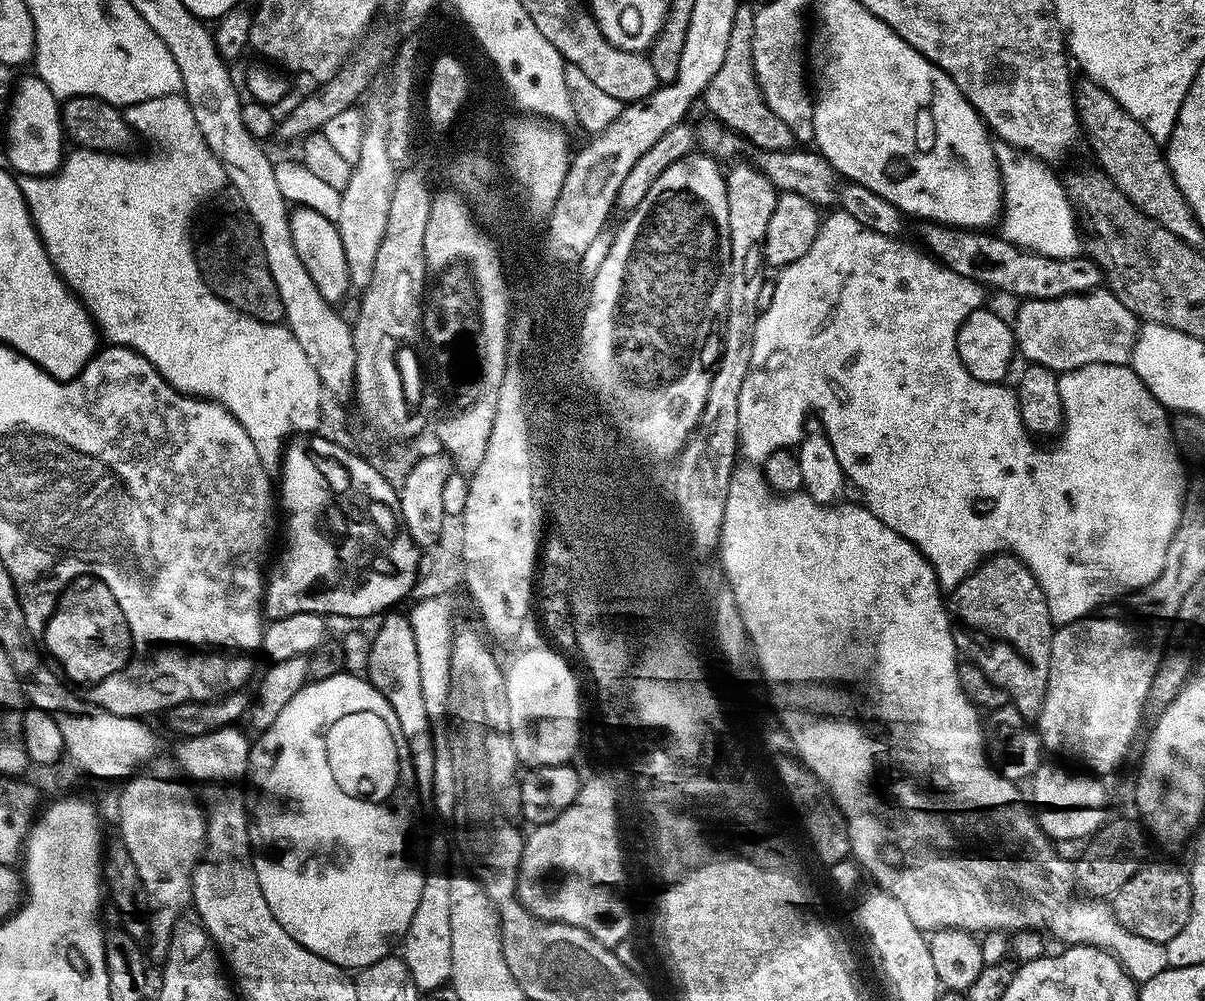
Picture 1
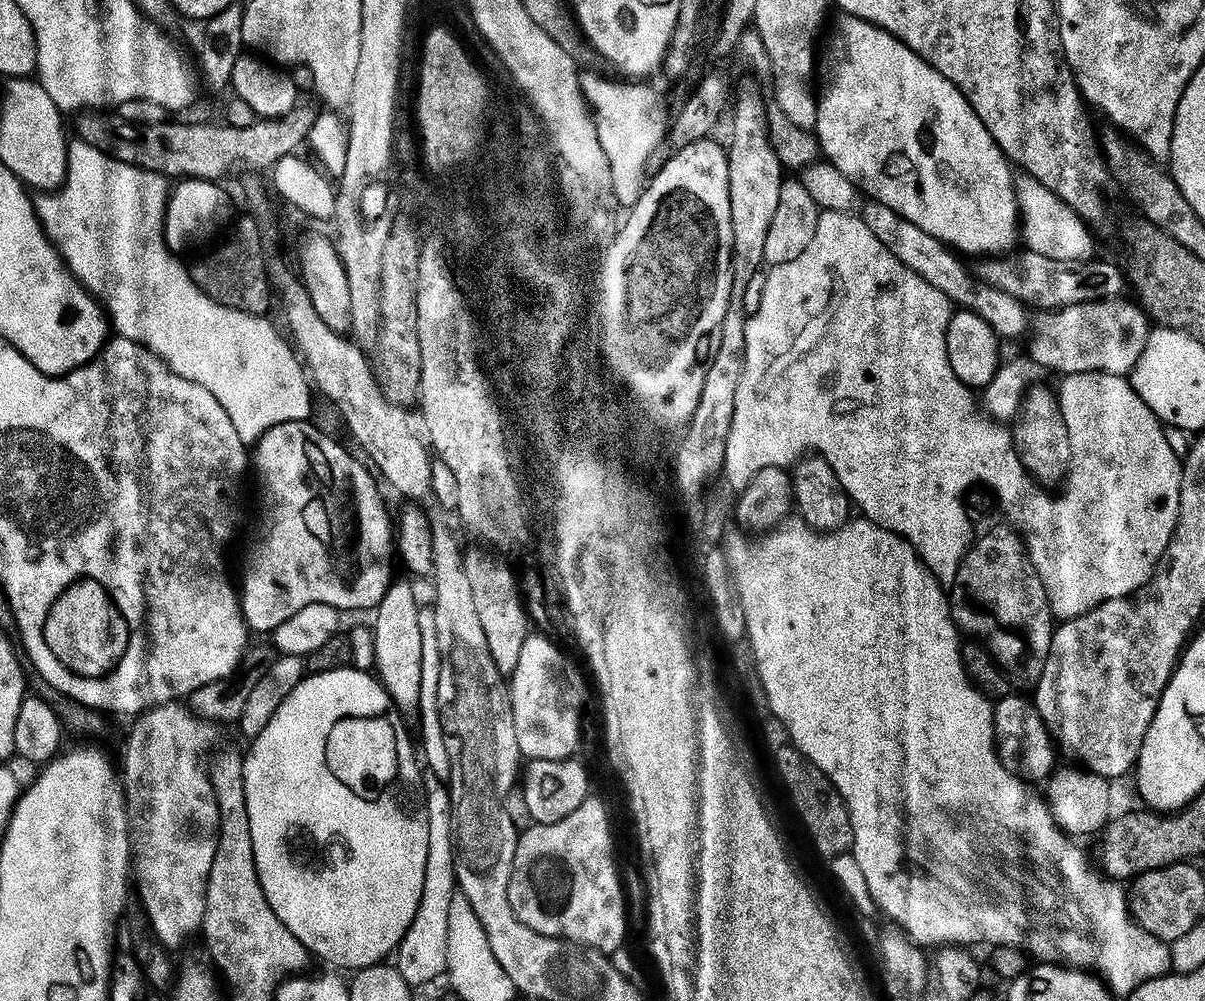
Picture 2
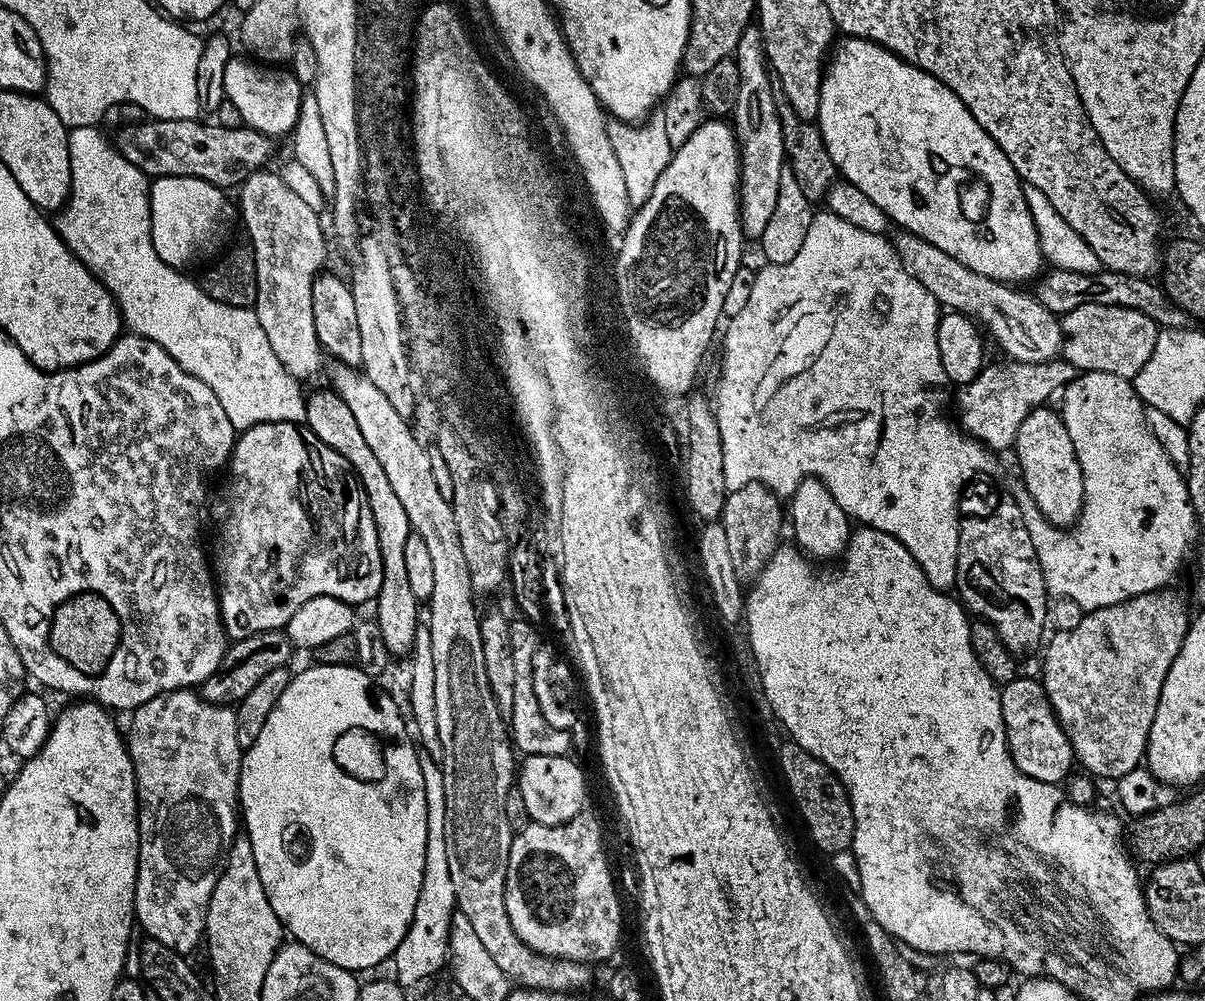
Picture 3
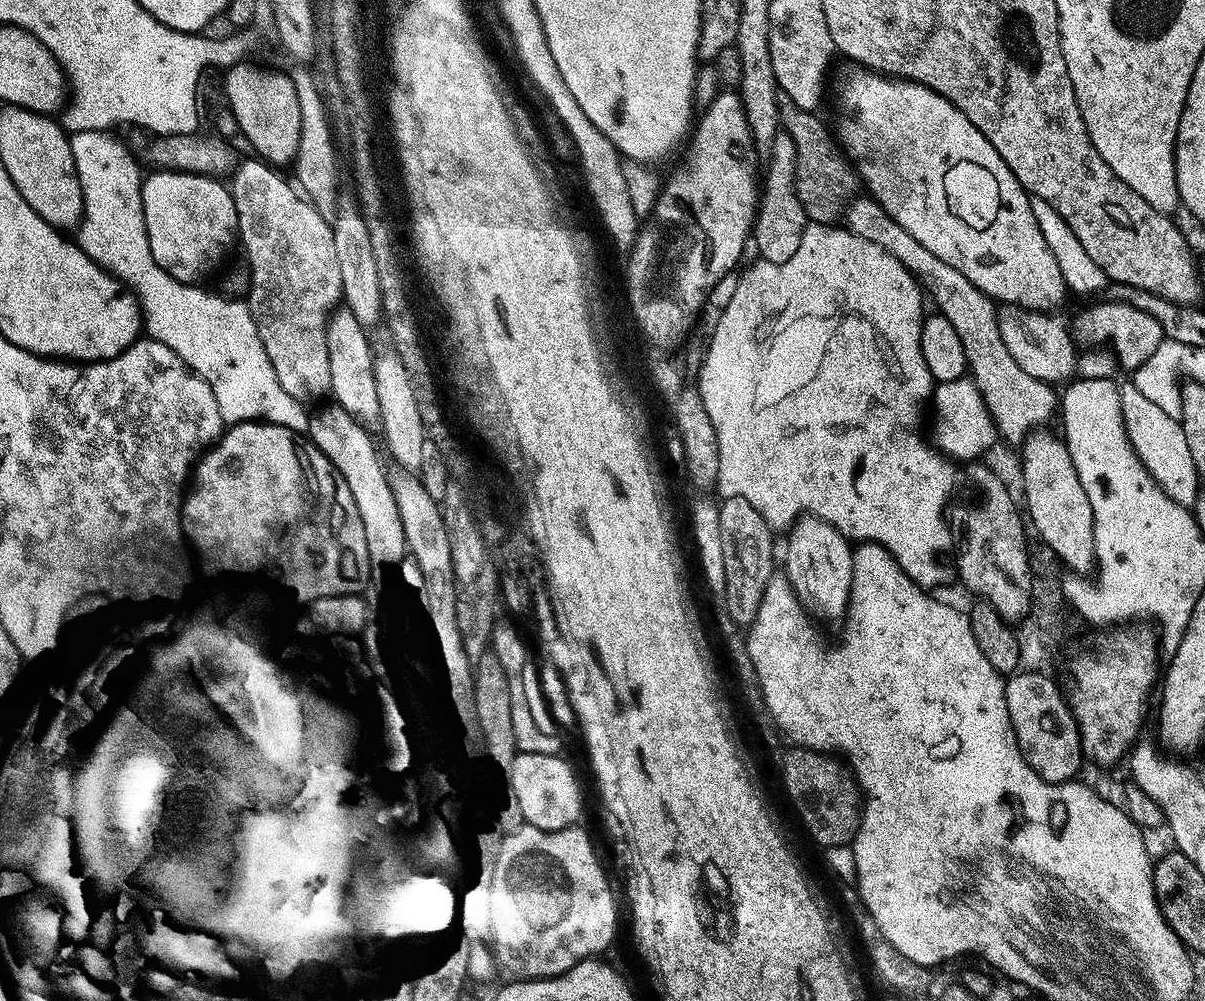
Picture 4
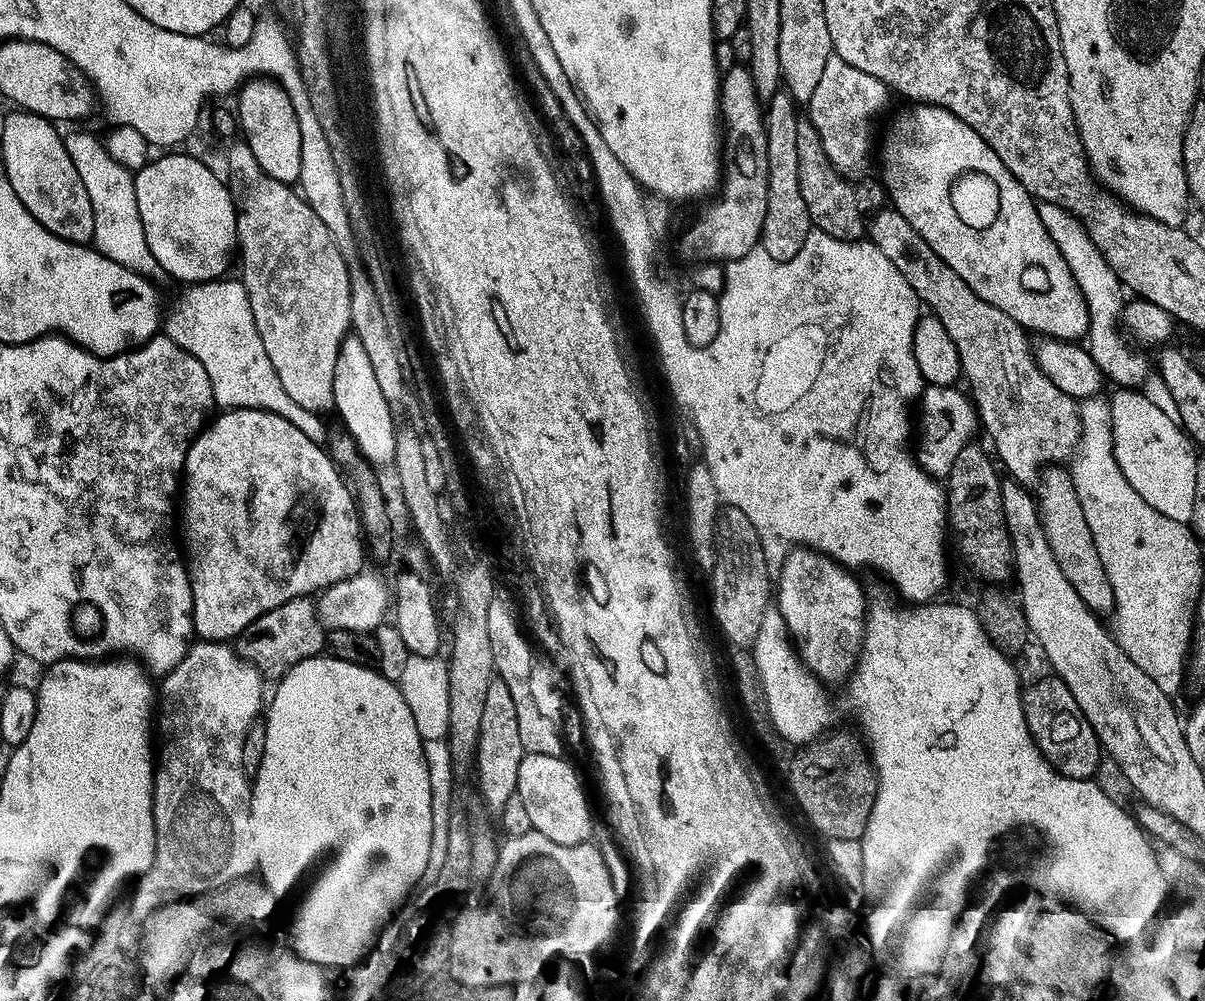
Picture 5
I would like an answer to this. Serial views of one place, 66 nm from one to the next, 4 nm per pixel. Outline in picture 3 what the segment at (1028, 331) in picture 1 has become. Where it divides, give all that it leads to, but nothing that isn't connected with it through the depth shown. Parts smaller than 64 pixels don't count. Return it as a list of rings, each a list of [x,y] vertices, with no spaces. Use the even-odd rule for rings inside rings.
[[[1086,303],[1066,315],[1062,321],[1062,356],[1068,364],[1072,364],[1077,371],[1100,372],[1117,374],[1118,377],[1126,377],[1134,380],[1146,364],[1150,354],[1153,353],[1154,343],[1157,341],[1159,326],[1146,314],[1132,308],[1117,307],[1115,305],[1100,305]]]

